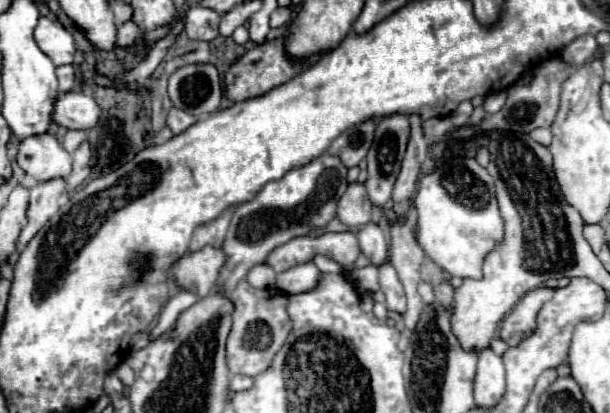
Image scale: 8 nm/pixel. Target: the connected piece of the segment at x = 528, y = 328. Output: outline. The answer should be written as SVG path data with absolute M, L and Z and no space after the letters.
M540 286L524 294L524 298L514 306L514 310L502 320L500 338L506 340L510 346L516 346L520 340L524 340L534 328L536 328L536 314L554 296L552 288Z

